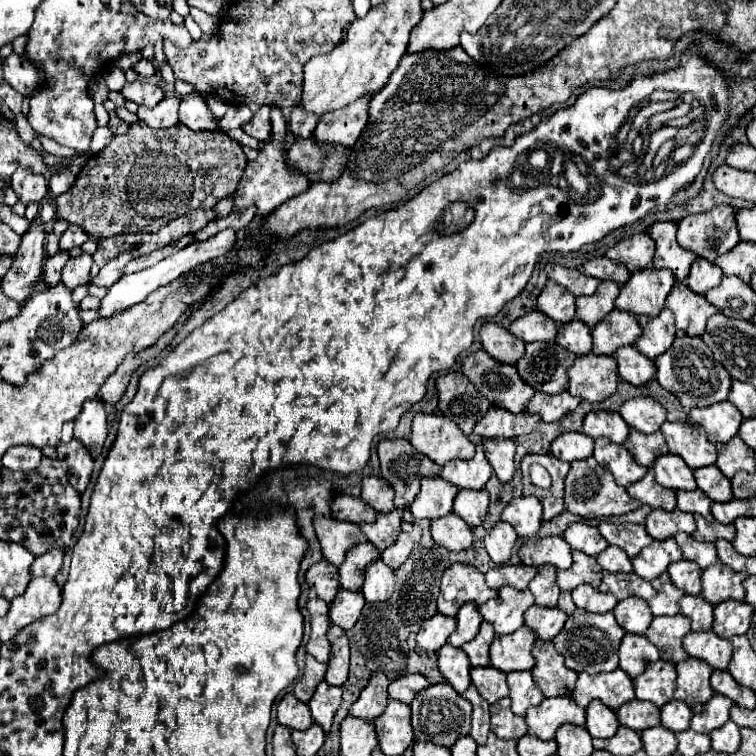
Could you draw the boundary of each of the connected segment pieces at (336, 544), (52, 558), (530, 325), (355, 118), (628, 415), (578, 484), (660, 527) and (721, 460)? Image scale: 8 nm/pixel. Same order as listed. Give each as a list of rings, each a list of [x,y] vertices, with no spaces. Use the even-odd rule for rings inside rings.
[[[318,516],[314,518],[314,528],[316,528],[316,536],[322,544],[322,554],[328,562],[340,566],[346,558],[346,552],[360,544],[366,542],[360,526],[356,524],[348,524],[348,522],[340,522],[334,518],[324,518]]]
[[[52,548],[48,550],[48,554],[40,554],[40,558],[36,558],[32,564],[32,574],[54,578],[62,566],[62,558],[64,558],[64,550],[60,548]]]
[[[534,310],[534,312],[514,320],[510,326],[510,332],[524,342],[536,342],[536,340],[548,342],[548,340],[556,338],[556,324],[546,314]]]
[[[360,98],[360,102],[352,102],[352,106],[344,106],[340,110],[330,110],[328,114],[324,114],[314,130],[318,142],[352,146],[368,124],[370,100],[372,98]]]
[[[646,396],[624,402],[624,406],[618,412],[630,428],[644,434],[652,434],[660,430],[660,426],[666,420],[666,408],[660,402]]]
[[[592,456],[586,460],[572,462],[572,468],[566,476],[566,508],[572,514],[578,514],[582,518],[602,518],[602,516],[620,516],[630,510],[636,510],[642,506],[642,502],[636,502],[628,496],[624,486],[618,486],[612,478],[610,470],[604,470]]]
[[[678,508],[672,512],[652,510],[646,518],[646,530],[654,540],[666,540],[676,536],[678,532],[692,534],[696,530],[696,522],[692,514],[682,512]]]
[[[736,436],[728,444],[720,446],[716,466],[726,478],[732,478],[738,470],[754,472],[754,452],[748,450],[748,446],[744,446],[744,442]]]

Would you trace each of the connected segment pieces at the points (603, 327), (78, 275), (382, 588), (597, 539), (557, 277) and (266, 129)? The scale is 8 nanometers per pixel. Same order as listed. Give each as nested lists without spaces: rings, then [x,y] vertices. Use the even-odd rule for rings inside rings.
[[[614,308],[602,322],[598,322],[592,328],[592,338],[594,338],[594,354],[606,354],[612,356],[620,346],[628,346],[634,344],[636,338],[640,338],[642,328],[638,326],[638,320],[628,314],[622,312],[618,308]]]
[[[82,252],[76,258],[70,258],[68,264],[62,270],[64,286],[68,286],[68,290],[74,290],[80,284],[86,284],[90,280],[90,268],[92,268],[92,264],[94,264],[94,260],[86,252]]]
[[[376,560],[366,568],[366,582],[362,594],[366,602],[386,602],[394,592],[394,572],[382,562]]]
[[[582,522],[570,524],[564,532],[564,540],[572,546],[572,550],[582,550],[590,556],[600,554],[608,546],[608,542],[602,538],[602,534],[598,534],[598,528],[582,524]]]
[[[548,264],[546,274],[548,274],[550,280],[554,280],[560,286],[564,286],[566,290],[570,290],[574,296],[594,294],[594,290],[600,284],[600,280],[584,276],[580,270],[570,270],[570,268],[564,268],[560,264]]]
[[[262,106],[254,116],[252,120],[244,126],[244,130],[254,136],[256,140],[268,140],[270,138],[270,132],[272,132],[272,122],[270,122],[270,112],[272,112],[274,106]]]

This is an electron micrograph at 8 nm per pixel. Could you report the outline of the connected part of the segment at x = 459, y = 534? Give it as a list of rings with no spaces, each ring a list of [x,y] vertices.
[[[454,512],[444,518],[432,520],[430,530],[432,530],[434,542],[452,552],[468,550],[472,546],[472,530]]]

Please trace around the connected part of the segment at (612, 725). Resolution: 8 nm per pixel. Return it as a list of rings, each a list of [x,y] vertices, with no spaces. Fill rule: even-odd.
[[[592,700],[586,708],[586,730],[592,738],[612,738],[618,730],[616,714],[600,700]]]

